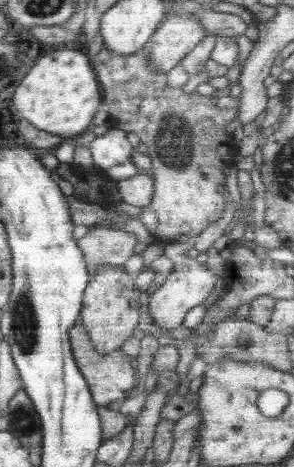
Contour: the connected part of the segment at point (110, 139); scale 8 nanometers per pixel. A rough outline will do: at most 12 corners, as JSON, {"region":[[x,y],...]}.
{"region":[[110,128],[88,147],[106,170],[132,155],[125,130]]}

